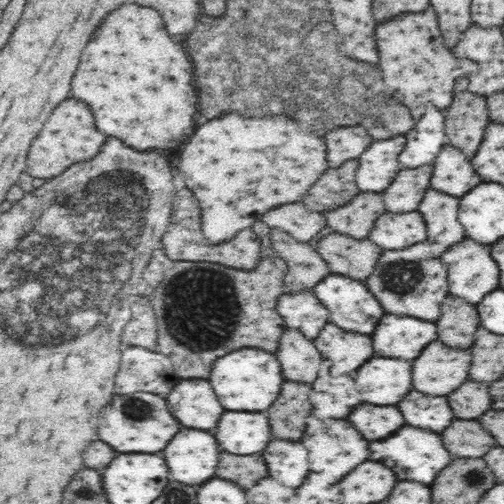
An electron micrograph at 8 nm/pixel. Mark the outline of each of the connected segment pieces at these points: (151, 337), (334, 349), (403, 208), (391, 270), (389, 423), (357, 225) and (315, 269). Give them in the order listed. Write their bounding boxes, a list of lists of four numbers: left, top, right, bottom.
[[122,297,158,350],[314,324,374,364],[382,166,432,212],[366,250,448,322],[348,404,404,440],[326,192,384,238],[270,234,330,292]]

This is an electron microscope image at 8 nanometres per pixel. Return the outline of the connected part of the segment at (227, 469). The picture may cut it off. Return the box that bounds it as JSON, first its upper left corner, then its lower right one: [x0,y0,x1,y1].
[216,454,268,488]

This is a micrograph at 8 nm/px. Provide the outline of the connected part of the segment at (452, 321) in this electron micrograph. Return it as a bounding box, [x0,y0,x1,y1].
[436,296,480,348]

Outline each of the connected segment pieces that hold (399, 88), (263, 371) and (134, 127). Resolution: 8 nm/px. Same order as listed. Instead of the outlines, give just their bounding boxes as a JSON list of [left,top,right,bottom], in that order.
[[376,8,466,116],[210,348,284,412],[72,4,198,152]]

